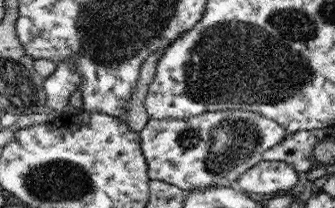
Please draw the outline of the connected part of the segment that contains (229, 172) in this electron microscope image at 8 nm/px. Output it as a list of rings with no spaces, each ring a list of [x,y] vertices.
[[[216,111],[188,117],[187,119],[148,119],[139,133],[144,146],[146,162],[149,164],[148,175],[152,180],[177,185],[183,191],[206,186],[234,186],[234,182],[244,175],[249,168],[264,160],[265,153],[280,144],[289,133],[278,121],[250,111]]]

